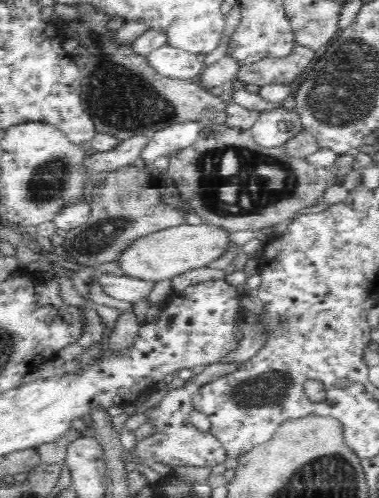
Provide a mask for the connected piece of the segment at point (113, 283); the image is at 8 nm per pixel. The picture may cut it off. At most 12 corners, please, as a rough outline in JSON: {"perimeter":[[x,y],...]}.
{"perimeter":[[121,272],[100,274],[99,287],[119,301],[147,297],[153,283]]}

